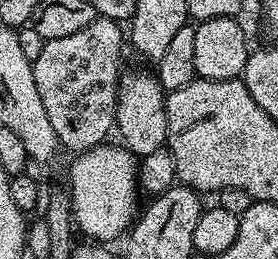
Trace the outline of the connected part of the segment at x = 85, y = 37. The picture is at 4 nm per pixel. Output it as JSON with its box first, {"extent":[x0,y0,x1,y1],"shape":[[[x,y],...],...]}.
{"extent":[32,16,125,151],"shape":[[[97,16],[81,32],[73,32],[73,36],[46,39],[41,56],[32,61],[37,93],[64,151],[91,150],[108,141],[107,133],[112,133],[115,124],[123,46],[125,50],[124,27],[112,18]]]}

